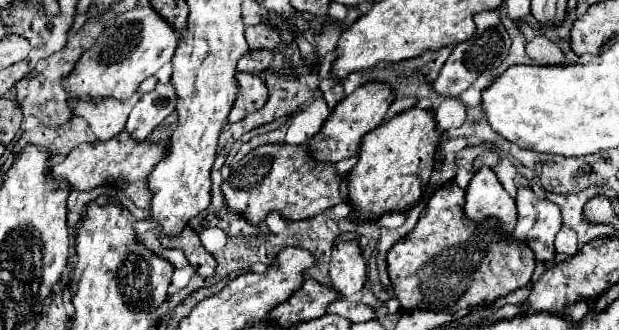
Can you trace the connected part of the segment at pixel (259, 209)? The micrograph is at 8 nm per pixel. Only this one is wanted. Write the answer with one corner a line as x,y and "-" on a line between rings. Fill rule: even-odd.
267,144
251,150
231,166
229,178
221,184
221,192
231,212
239,212
239,216
259,226
271,212
277,212
285,220
307,220
341,204
339,182
341,178
335,174
333,164
311,160
307,146

